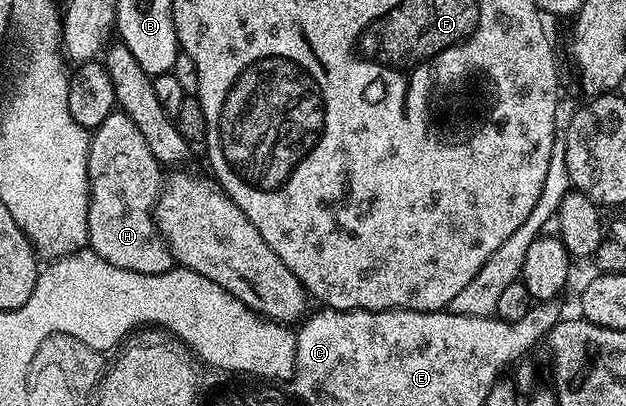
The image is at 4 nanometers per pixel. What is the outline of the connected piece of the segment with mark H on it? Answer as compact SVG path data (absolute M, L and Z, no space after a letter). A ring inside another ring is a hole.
M121 111L113 112L91 134L87 178L91 188L87 244L105 263L125 271L157 275L173 267L171 249L157 235L155 208L165 188L165 173L149 151L137 123Z

